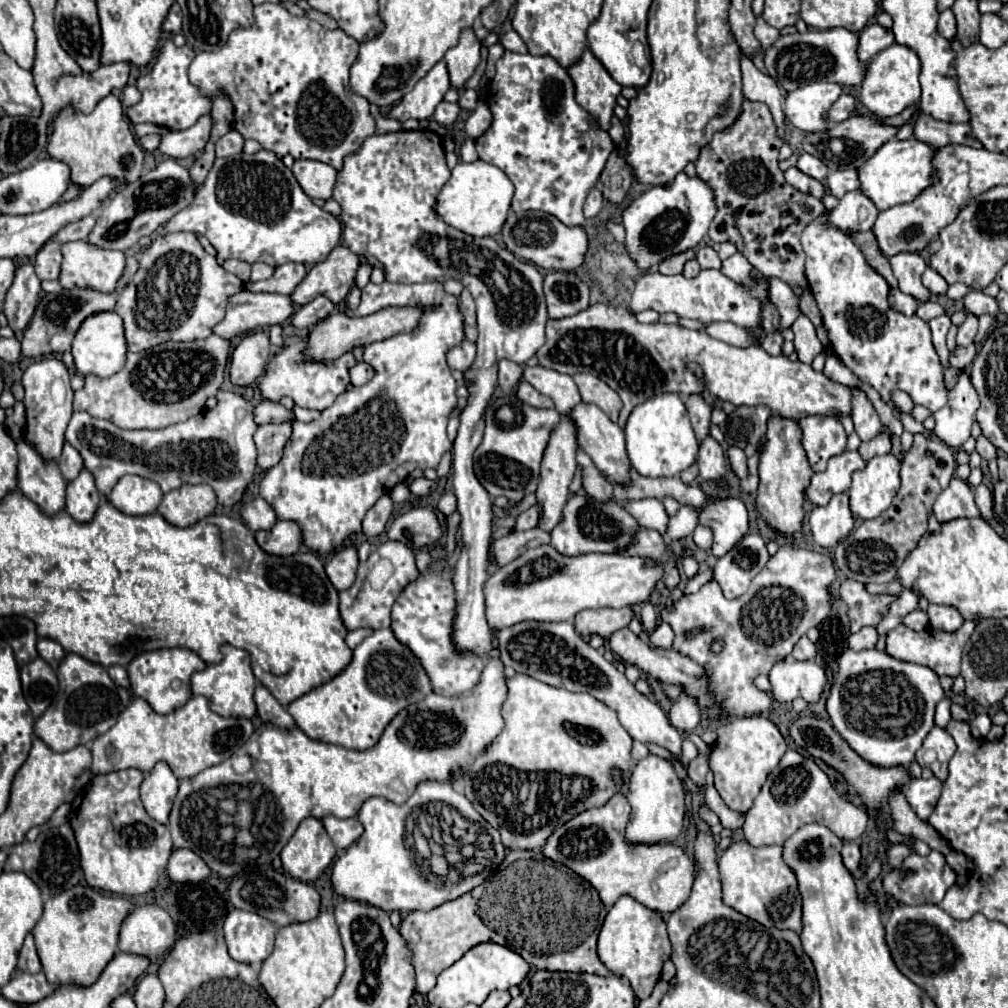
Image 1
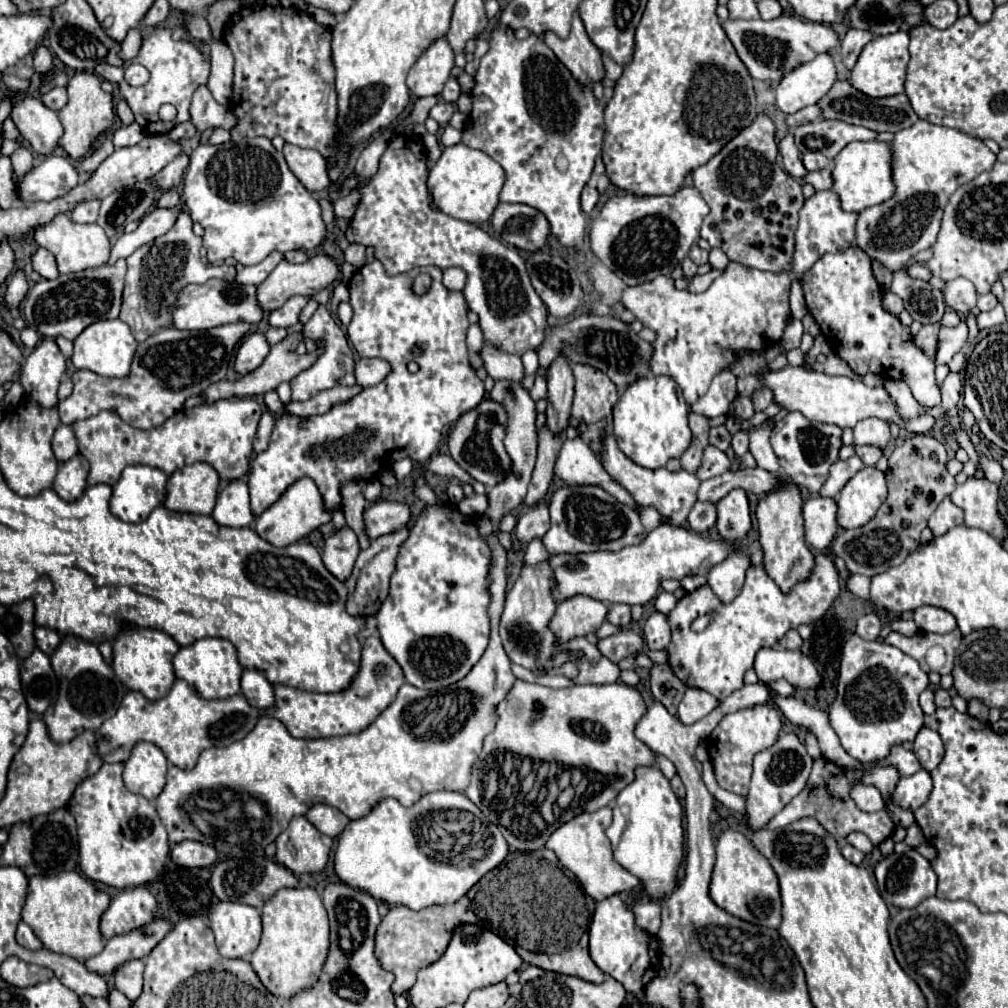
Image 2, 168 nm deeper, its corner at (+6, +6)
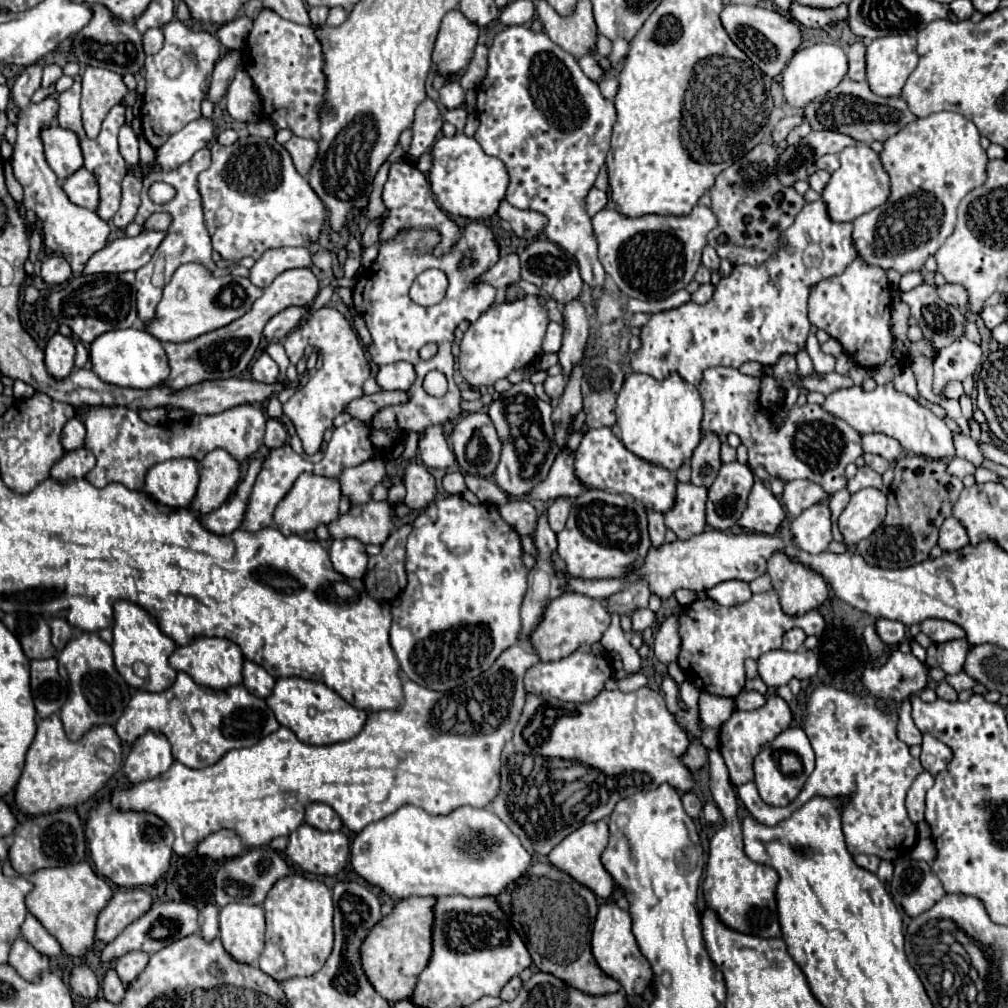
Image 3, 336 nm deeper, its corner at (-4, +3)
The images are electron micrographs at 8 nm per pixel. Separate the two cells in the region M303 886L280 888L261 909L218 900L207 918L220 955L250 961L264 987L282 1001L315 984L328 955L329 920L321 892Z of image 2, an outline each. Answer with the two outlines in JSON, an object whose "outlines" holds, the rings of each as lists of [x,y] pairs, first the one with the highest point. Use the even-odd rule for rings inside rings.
{"outlines":[[[[303,886],[280,888],[266,900],[261,908],[261,940],[248,959],[264,987],[282,1001],[315,984],[328,955],[329,920],[321,892]]],[[[218,900],[207,920],[221,956],[250,959],[261,940],[261,909],[248,904]]]]}

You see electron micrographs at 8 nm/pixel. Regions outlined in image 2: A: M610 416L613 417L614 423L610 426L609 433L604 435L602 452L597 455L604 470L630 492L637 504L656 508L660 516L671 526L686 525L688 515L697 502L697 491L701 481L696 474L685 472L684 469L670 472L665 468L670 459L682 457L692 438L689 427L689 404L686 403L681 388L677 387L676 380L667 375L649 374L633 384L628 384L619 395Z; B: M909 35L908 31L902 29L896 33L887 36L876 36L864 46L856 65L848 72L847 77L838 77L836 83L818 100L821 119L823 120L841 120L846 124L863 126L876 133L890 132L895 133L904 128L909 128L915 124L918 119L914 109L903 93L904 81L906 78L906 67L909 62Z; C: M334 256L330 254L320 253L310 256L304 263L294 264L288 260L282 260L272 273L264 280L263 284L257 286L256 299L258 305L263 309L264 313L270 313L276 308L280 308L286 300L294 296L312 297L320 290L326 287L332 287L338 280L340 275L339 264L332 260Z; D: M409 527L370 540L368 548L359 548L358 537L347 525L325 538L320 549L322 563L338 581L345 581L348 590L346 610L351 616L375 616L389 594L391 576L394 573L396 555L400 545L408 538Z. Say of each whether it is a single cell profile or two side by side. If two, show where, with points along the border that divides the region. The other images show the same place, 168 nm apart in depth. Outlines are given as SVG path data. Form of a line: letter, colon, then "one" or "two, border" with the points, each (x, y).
A: two, border (609, 433), (613, 436), (617, 445), (640, 466), (652, 469), (664, 467)
B: two, border (847, 77), (857, 89), (872, 97), (884, 97), (895, 93), (903, 93)
C: one
D: two, border (361, 550), (356, 557), (350, 575), (345, 581)

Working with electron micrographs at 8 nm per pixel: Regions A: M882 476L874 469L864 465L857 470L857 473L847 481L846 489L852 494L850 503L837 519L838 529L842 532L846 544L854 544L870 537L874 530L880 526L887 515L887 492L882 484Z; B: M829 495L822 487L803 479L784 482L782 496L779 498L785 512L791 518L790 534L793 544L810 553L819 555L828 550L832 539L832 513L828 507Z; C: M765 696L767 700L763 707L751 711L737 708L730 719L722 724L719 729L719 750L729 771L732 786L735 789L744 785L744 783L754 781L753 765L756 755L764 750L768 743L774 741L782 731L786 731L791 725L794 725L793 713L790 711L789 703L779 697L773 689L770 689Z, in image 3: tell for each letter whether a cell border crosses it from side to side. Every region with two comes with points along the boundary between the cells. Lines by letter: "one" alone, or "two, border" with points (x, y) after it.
A: two, border (884, 489), (876, 486), (863, 486), (852, 494)
B: two, border (827, 501), (816, 502), (798, 514), (793, 520)
C: one

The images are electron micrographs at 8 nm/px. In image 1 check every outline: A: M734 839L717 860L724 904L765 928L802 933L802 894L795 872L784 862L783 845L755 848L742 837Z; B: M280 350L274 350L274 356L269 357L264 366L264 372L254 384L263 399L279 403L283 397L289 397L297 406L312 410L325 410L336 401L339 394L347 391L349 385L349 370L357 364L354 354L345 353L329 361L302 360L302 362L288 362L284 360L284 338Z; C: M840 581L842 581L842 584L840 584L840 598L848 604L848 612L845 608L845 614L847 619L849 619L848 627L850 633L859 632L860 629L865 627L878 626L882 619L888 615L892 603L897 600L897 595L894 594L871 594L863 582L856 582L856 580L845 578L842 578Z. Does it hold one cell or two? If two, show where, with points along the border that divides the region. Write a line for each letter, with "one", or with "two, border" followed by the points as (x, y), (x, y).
A: one
B: one
C: one

